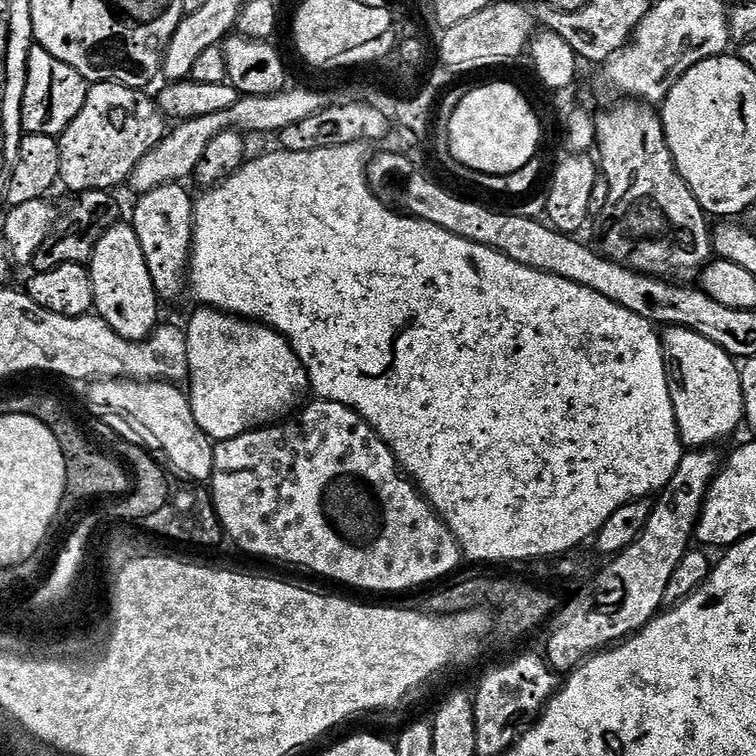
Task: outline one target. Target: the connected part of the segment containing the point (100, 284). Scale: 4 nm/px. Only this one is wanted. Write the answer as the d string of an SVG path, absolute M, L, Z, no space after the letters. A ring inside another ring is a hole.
M117 222L102 236L92 255L90 271L95 315L127 340L145 340L156 331L162 304L146 266L146 254L142 254L142 242L138 242L131 223Z

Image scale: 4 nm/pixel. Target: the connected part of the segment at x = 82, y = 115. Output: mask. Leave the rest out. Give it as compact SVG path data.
M93 84L89 87L86 94L86 102L82 106L82 110L78 114L78 118L74 118L74 122L70 122L70 126L66 126L64 133L60 135L60 178L59 183L65 184L66 187L72 191L72 194L79 194L81 192L108 192L116 188L119 184L127 185L132 178L133 170L138 166L146 154L151 151L152 148L157 148L160 143L164 141L166 135L166 117L163 112L160 111L160 105L155 99L152 100L148 97L147 91L139 88L131 88L130 86L122 86L121 84Z

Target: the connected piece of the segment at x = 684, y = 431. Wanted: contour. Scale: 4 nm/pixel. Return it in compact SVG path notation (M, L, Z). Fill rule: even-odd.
M665 327L662 332L664 346L664 362L668 366L670 377L670 398L674 402L674 414L676 425L680 431L680 439L683 440L685 449L708 450L719 440L732 436L736 427L745 423L744 391L740 381L741 365L722 346L710 342L710 338L702 338L702 334L694 334L689 328Z

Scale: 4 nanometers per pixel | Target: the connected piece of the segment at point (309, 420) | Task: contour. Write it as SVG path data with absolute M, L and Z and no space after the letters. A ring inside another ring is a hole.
M319 398L313 401L312 405L309 403L299 415L287 422L255 428L238 438L219 441L213 447L214 470L210 481L210 495L227 539L233 540L242 551L249 552L252 556L265 556L268 560L297 564L316 576L325 576L328 580L337 580L338 583L349 584L352 588L365 588L368 592L408 592L411 588L420 588L423 584L432 584L435 580L450 575L459 566L460 560L462 561L460 543L444 525L444 519L433 510L424 493L404 475L400 463L394 458L386 442L382 442L380 435L353 408Z

